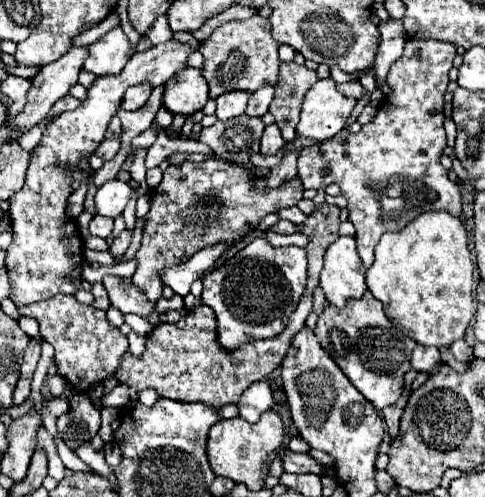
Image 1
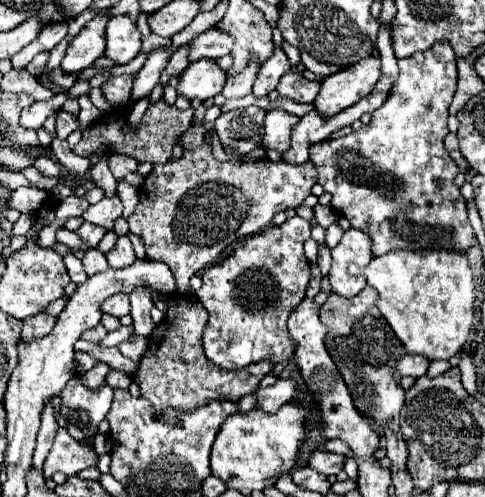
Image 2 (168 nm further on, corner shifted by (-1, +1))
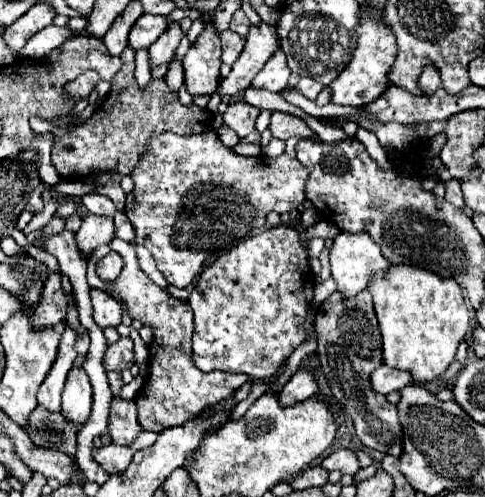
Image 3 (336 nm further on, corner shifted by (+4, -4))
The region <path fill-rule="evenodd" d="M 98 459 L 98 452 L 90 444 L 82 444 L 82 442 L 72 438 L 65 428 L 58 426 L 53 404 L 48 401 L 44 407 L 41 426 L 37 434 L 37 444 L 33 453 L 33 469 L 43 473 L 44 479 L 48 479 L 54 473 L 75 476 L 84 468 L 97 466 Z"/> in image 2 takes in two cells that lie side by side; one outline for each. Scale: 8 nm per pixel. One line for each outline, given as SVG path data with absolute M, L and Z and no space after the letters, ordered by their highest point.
M48 401L44 407L44 411L41 418L41 426L37 434L37 444L33 453L32 467L39 473L43 473L44 461L48 457L48 453L51 450L54 437L58 431L58 422L55 417L55 411L53 404Z
M59 427L44 461L44 479L48 479L54 473L75 476L84 468L97 466L98 459L98 452L90 444L82 444L72 438L65 428Z

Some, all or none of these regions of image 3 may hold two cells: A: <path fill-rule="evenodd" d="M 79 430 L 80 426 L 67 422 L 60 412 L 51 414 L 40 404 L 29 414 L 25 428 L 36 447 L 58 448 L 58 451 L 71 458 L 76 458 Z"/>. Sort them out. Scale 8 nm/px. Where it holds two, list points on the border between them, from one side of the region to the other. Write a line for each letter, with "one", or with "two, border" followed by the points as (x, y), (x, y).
A: one

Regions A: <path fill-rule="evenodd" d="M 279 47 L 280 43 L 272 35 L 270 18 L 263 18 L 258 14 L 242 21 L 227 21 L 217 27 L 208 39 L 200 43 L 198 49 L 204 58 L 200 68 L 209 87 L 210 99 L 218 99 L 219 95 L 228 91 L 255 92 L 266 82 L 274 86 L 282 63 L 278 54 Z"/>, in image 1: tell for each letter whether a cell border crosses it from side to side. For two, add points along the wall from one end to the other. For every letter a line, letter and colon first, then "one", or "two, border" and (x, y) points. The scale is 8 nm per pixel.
A: one

